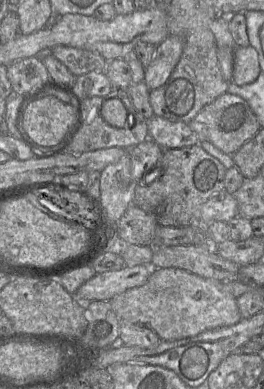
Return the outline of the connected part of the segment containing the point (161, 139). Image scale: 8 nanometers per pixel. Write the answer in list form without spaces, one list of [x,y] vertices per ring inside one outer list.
[[[156,115],[147,120],[148,137],[163,149],[178,149],[198,145],[198,135],[188,123],[171,121]]]

